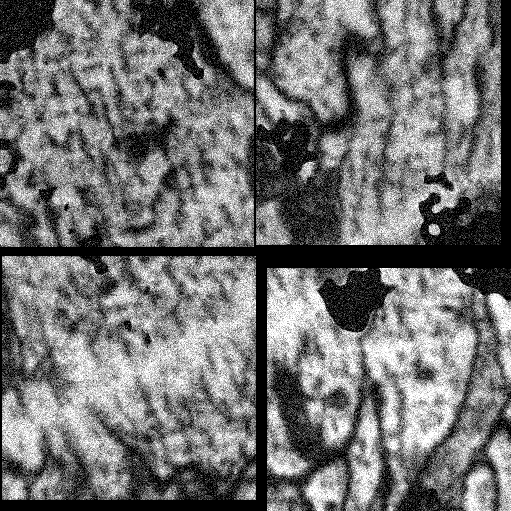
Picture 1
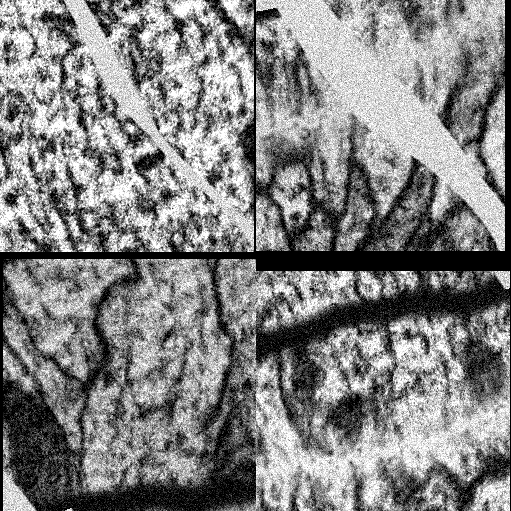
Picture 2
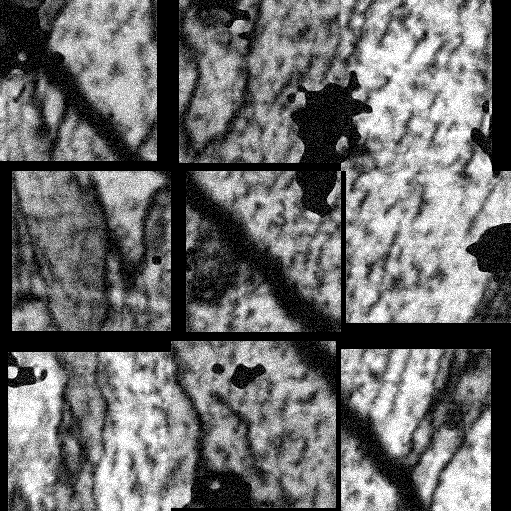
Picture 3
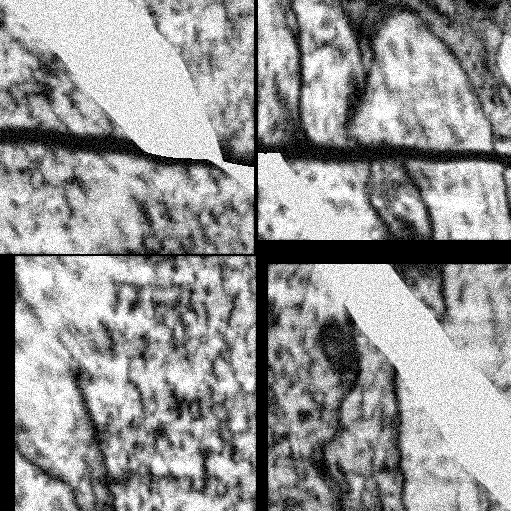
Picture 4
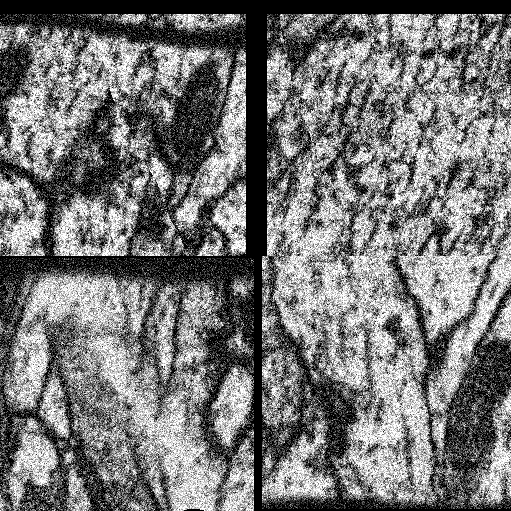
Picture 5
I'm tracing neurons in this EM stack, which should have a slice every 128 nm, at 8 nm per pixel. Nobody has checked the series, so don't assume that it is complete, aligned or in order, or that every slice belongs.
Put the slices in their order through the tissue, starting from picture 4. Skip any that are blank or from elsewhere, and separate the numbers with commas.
4, 3, 1, 2, 5

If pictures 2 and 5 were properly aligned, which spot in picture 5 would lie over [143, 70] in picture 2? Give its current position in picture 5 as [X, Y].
[377, 118]

